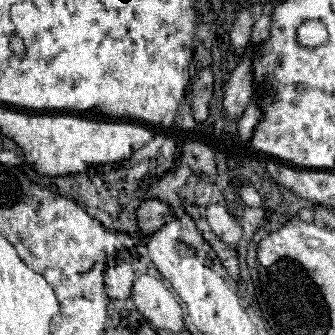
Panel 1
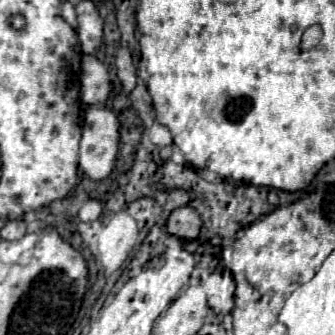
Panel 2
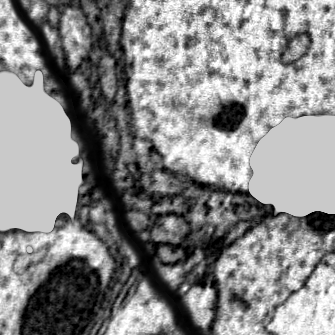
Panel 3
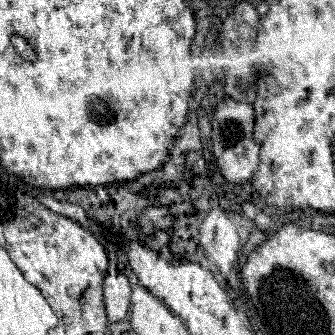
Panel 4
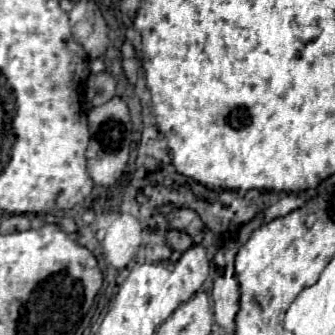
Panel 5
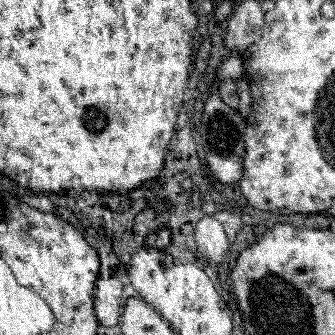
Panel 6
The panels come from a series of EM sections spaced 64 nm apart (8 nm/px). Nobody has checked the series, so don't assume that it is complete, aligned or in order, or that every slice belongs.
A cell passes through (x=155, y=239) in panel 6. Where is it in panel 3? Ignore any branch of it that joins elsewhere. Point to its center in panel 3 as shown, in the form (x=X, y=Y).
(x=171, y=255)

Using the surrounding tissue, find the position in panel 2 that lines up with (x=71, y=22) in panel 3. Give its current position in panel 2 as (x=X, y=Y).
(x=85, y=15)

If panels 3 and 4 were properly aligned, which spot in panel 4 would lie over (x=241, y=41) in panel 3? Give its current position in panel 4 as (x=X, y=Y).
(x=76, y=38)

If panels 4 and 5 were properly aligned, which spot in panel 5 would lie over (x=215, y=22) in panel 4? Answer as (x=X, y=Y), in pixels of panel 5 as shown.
(x=113, y=20)

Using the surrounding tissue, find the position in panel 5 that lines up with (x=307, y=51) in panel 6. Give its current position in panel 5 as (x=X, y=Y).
(x=27, y=51)

